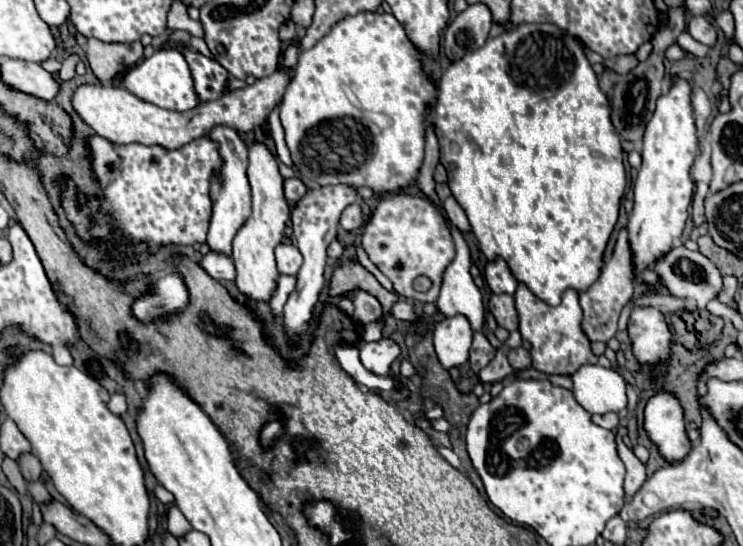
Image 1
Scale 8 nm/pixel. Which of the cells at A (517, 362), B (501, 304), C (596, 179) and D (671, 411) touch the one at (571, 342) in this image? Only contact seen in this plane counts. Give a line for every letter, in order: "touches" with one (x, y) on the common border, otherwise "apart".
A: touches (531, 358)
B: touches (516, 312)
C: touches (544, 300)
D: apart

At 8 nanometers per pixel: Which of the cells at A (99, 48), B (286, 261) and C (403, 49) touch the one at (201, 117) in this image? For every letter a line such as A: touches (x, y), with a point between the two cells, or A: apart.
A: touches (107, 82)
B: apart
C: touches (286, 88)

